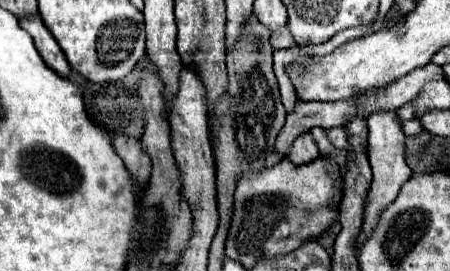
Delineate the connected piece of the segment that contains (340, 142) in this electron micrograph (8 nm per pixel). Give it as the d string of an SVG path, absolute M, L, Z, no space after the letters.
M342 127L326 129L326 137L330 139L330 143L332 143L336 149L348 149L348 135L344 133Z

